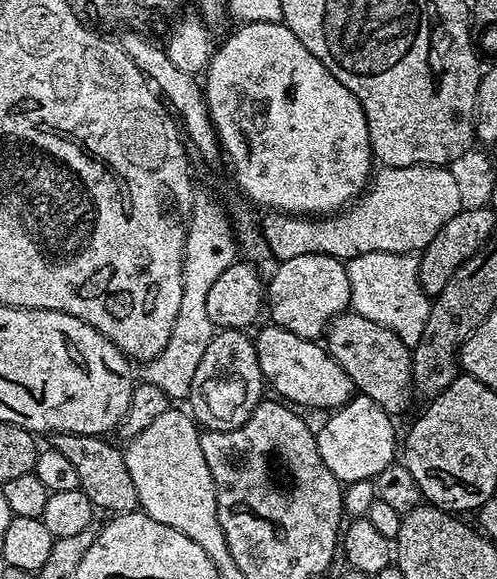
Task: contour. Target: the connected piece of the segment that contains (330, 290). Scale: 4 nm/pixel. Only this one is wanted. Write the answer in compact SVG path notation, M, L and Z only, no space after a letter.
M306 254L293 256L293 260L279 262L276 267L271 283L268 281L265 286L265 302L268 307L271 305L270 321L297 336L314 340L322 339L331 321L338 318L351 305L350 280L346 265L332 254Z

